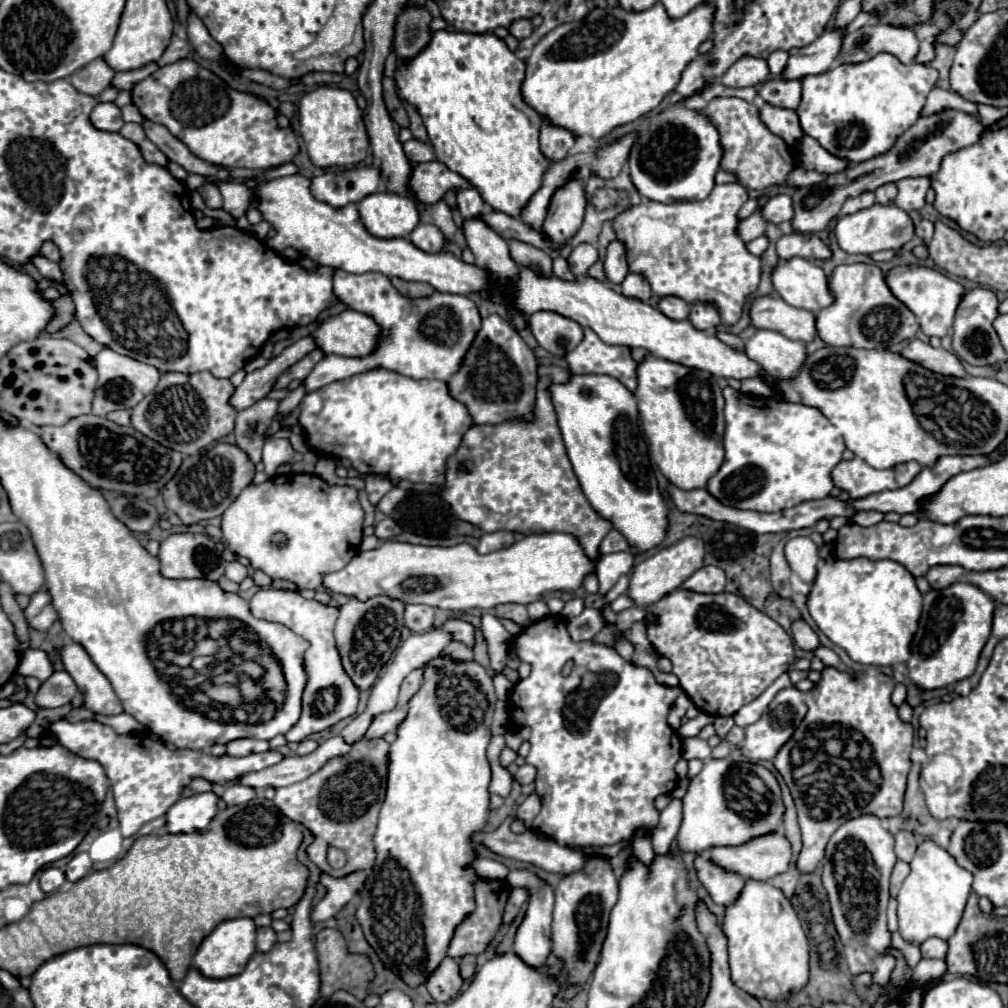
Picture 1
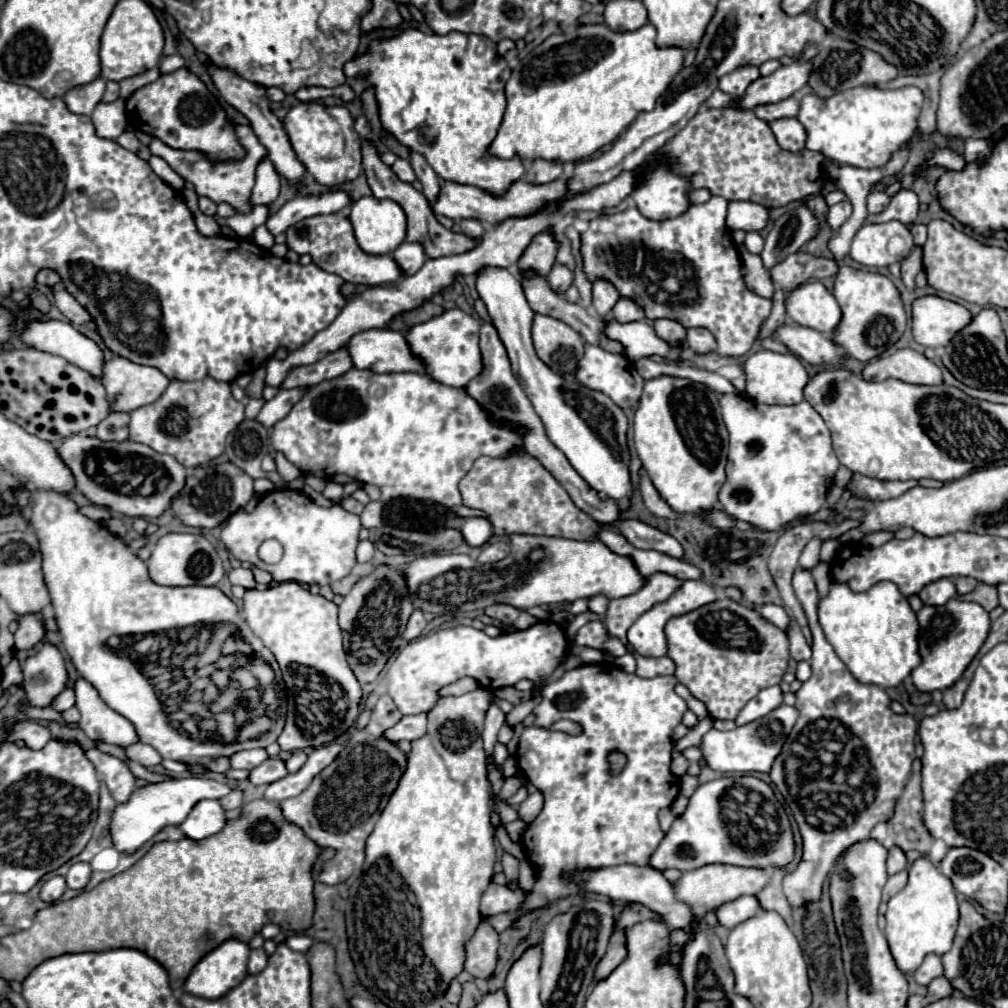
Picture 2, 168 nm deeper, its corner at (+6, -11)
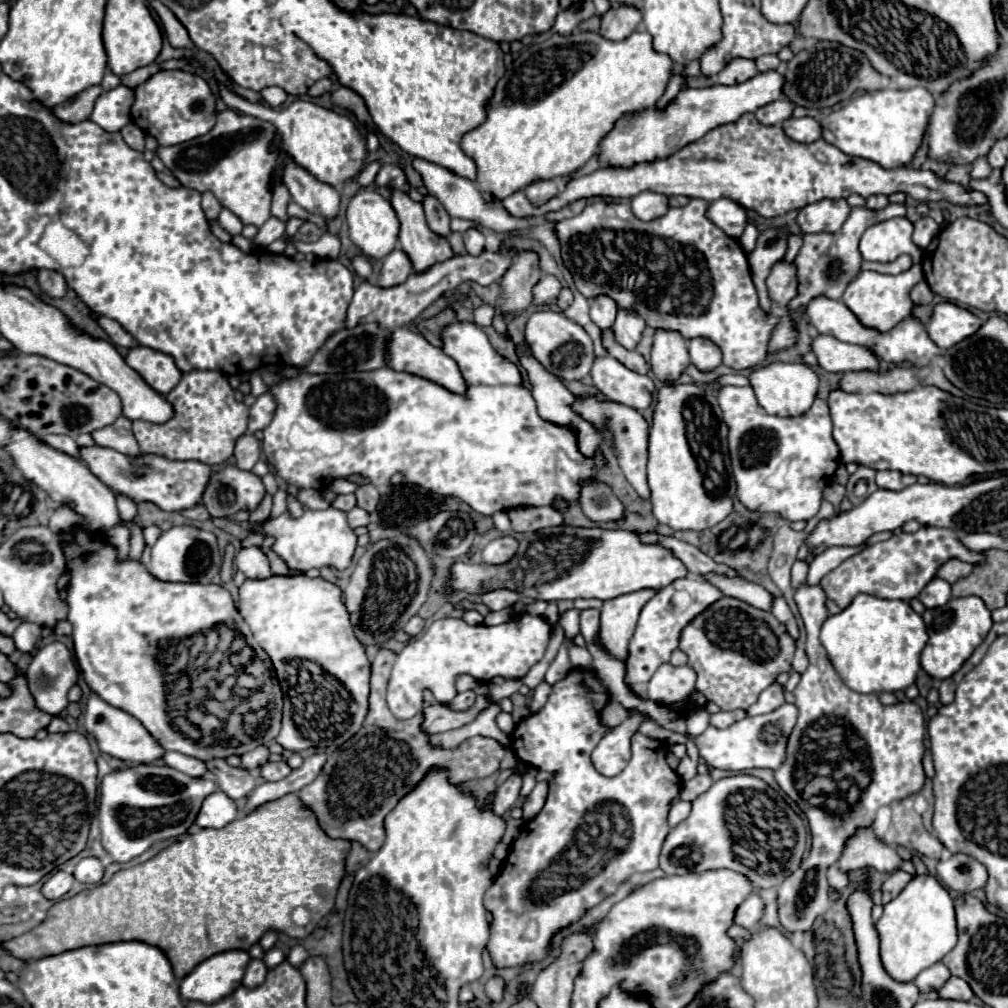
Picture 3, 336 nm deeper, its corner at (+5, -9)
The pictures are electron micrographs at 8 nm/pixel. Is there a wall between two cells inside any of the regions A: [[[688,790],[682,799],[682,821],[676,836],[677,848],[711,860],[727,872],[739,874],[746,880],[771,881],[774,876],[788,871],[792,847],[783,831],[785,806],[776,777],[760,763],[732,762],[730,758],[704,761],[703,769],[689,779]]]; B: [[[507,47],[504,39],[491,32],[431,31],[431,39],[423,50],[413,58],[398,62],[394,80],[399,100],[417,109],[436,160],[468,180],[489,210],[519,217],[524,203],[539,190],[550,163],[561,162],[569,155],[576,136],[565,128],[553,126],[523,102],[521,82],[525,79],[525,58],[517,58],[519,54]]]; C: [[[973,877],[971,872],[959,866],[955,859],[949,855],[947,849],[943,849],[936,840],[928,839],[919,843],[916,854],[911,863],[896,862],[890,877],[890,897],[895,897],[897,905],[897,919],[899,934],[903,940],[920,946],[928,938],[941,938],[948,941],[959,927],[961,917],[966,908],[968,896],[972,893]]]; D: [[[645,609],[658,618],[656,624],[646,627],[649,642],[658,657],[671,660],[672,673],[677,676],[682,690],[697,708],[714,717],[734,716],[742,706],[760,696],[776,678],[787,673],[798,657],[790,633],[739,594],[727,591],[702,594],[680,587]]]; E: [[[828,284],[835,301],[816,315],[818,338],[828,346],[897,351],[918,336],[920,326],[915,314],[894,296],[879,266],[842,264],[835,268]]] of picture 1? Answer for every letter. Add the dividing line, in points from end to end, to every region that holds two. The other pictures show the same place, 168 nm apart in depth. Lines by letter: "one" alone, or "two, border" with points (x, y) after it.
A: two, border (782, 830), (753, 837), (740, 845), (708, 847), (701, 854)
B: two, border (542, 117), (538, 133), (538, 148), (549, 163)
C: two, border (910, 863), (909, 872), (900, 884), (895, 897)
D: one
E: one

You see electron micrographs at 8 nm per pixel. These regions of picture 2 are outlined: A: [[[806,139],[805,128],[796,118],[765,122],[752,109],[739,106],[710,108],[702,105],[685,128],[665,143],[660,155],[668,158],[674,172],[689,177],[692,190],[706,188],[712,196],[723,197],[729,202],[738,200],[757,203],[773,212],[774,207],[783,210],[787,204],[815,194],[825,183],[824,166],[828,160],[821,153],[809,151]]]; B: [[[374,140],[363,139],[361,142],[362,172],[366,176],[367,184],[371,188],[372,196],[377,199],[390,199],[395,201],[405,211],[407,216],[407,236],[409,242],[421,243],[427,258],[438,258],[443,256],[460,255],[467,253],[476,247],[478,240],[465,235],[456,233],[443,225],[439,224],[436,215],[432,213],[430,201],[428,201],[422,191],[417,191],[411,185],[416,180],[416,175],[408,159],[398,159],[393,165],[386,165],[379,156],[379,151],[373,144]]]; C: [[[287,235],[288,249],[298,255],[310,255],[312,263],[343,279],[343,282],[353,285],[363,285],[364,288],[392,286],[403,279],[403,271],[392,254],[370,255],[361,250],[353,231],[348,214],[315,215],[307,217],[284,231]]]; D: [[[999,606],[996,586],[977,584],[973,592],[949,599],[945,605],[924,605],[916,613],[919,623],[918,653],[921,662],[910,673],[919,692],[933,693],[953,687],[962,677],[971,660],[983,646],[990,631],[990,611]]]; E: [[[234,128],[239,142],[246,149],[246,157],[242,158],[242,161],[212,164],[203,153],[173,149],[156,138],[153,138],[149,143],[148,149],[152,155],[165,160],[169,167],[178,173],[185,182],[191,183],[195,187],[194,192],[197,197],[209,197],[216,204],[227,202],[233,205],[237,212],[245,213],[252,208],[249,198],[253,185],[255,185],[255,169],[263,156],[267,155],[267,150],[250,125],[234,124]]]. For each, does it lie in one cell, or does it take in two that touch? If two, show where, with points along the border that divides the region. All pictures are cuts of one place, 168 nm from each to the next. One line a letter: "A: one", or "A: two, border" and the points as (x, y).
A: two, border (768, 122), (774, 139), (784, 150), (796, 152), (806, 148)
B: two, border (391, 166), (390, 168), (402, 180), (410, 183)
C: one
D: two, border (959, 598), (974, 600), (989, 612)
E: one

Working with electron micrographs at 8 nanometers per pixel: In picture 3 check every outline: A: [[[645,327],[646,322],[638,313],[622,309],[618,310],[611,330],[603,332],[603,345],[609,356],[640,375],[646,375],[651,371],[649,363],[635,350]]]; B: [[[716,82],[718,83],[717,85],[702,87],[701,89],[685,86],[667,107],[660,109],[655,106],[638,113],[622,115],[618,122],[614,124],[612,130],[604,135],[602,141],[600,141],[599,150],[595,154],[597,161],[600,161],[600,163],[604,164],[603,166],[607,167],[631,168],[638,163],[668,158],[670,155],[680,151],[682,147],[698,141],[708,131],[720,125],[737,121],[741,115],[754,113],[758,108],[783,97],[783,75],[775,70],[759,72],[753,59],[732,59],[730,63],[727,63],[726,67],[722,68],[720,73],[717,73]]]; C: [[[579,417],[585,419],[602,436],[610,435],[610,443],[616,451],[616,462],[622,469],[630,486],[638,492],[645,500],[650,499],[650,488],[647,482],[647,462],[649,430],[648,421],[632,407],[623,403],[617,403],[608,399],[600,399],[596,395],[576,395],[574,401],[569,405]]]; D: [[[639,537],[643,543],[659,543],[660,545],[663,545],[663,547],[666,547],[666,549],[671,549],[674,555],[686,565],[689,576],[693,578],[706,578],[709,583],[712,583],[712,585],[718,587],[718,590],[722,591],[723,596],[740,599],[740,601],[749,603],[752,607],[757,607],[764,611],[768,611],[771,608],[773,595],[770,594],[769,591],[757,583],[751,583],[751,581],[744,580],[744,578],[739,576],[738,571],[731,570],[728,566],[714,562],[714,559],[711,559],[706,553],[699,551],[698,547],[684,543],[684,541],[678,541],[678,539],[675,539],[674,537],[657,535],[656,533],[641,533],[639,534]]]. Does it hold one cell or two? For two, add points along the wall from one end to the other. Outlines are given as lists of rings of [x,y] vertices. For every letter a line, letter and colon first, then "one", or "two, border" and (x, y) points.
A: two, border (611, 330), (613, 337), (619, 343), (630, 350), (634, 350)
B: two, border (759, 72), (743, 82), (729, 85), (718, 84)
C: one
D: two, border (705, 577), (709, 572), (739, 577)

